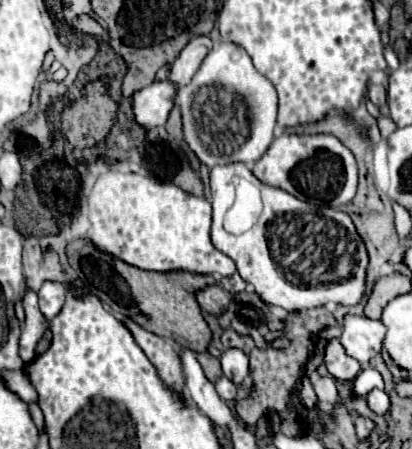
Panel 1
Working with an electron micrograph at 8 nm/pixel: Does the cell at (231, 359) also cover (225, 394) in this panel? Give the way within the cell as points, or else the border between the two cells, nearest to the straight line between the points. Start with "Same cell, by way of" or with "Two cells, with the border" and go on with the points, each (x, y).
Two cells, with the border (223, 375), (226, 376), (226, 378), (232, 380), (232, 382), (238, 387)

